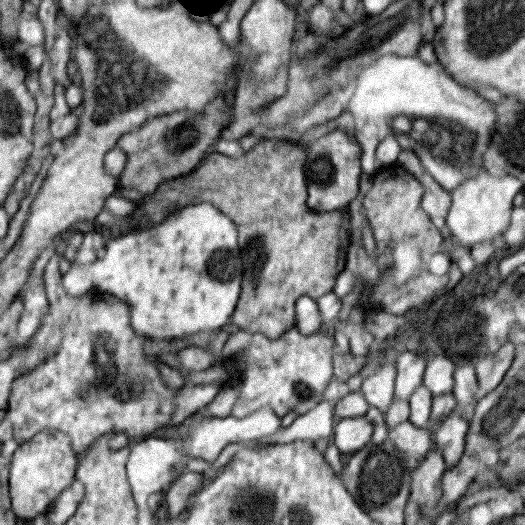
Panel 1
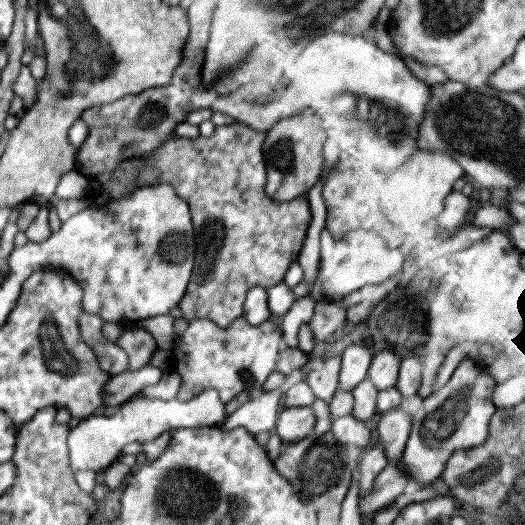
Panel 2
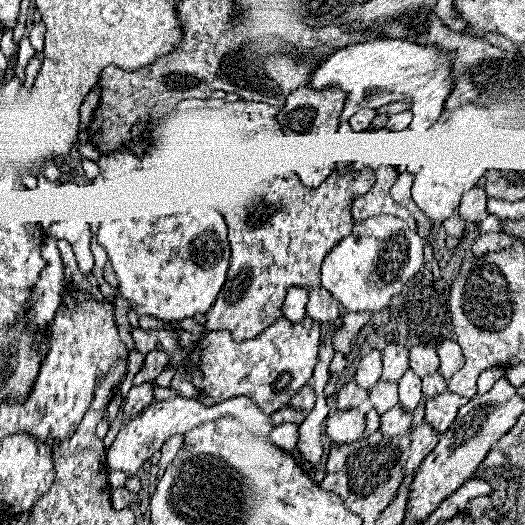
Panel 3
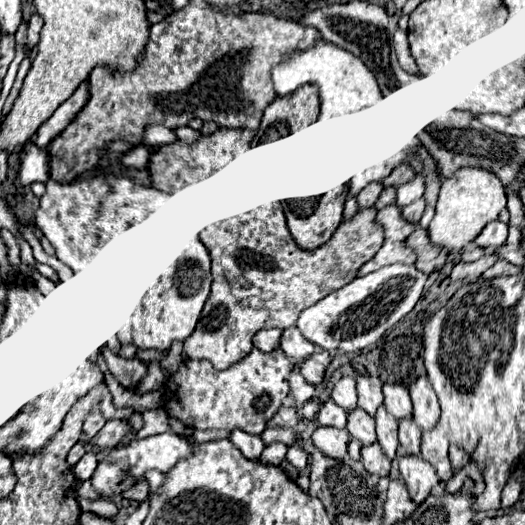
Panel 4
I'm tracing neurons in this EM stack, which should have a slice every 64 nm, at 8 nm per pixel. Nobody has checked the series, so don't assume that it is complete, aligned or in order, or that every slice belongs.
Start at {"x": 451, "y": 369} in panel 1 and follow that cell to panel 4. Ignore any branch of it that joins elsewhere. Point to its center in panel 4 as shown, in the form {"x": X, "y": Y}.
{"x": 399, "y": 401}

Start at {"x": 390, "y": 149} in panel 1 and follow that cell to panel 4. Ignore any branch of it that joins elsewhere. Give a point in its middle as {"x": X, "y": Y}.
{"x": 367, "y": 197}

